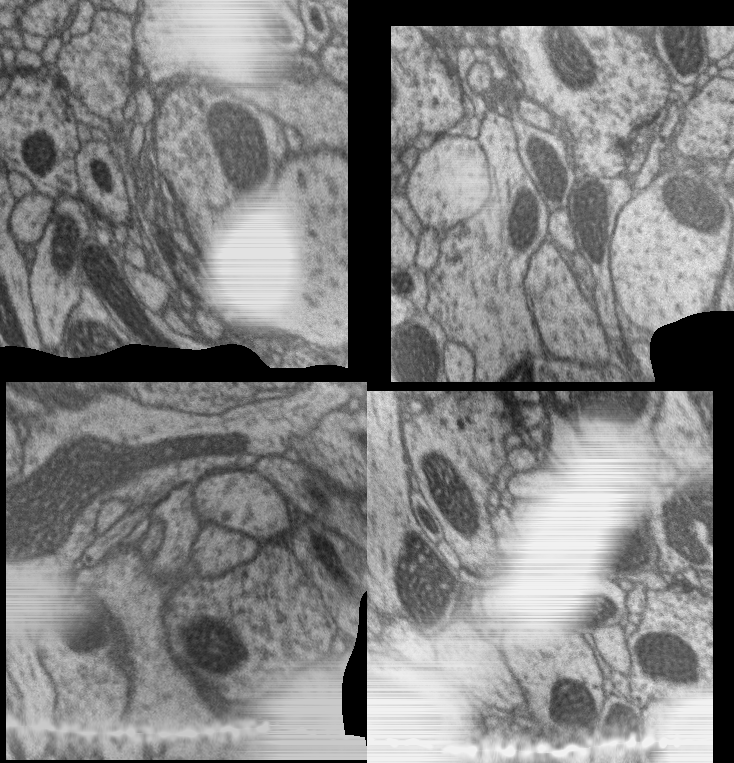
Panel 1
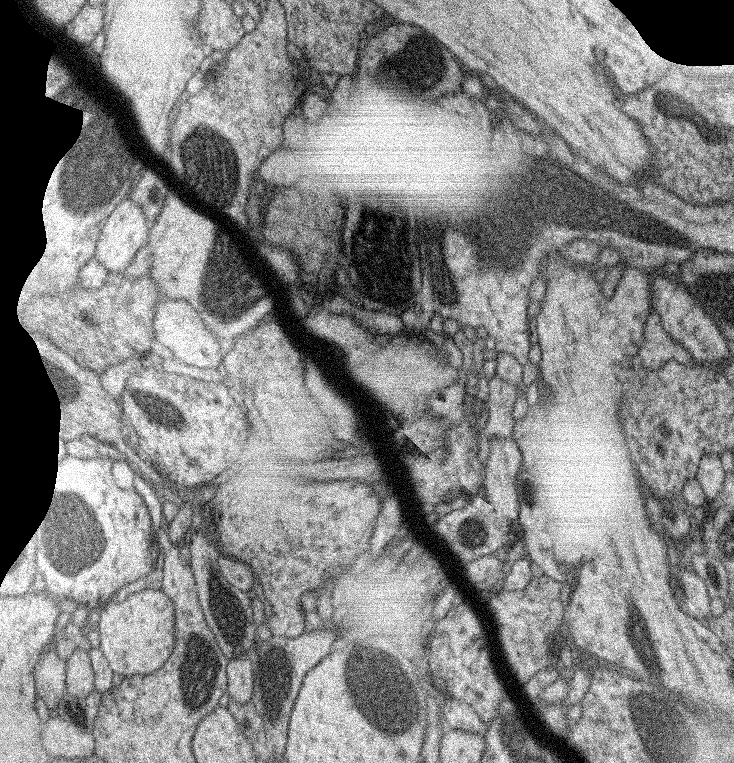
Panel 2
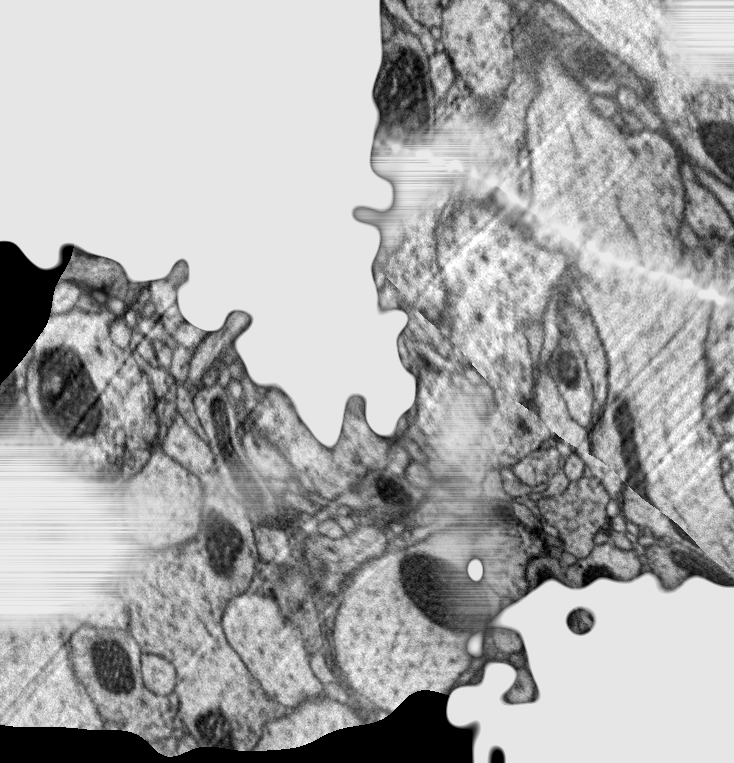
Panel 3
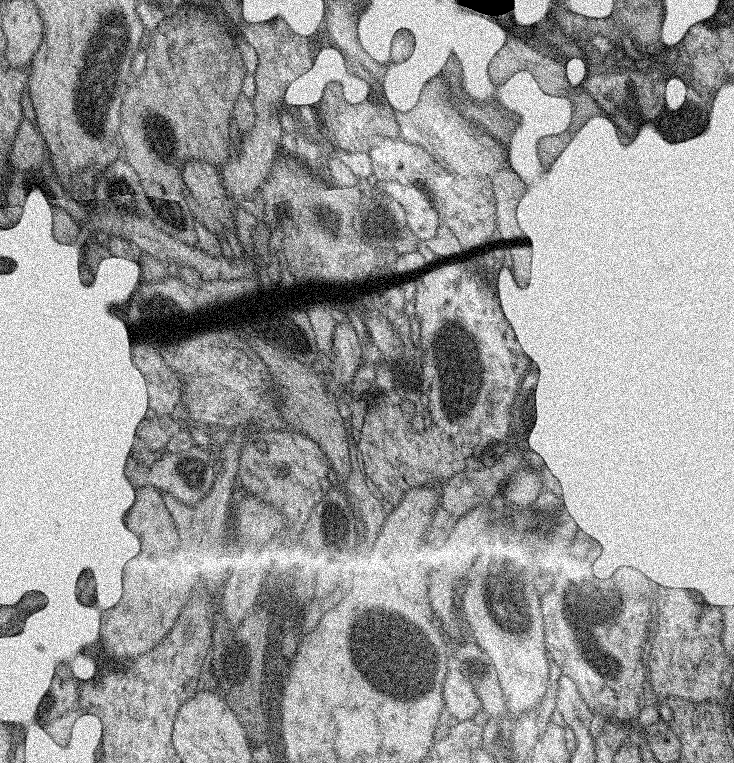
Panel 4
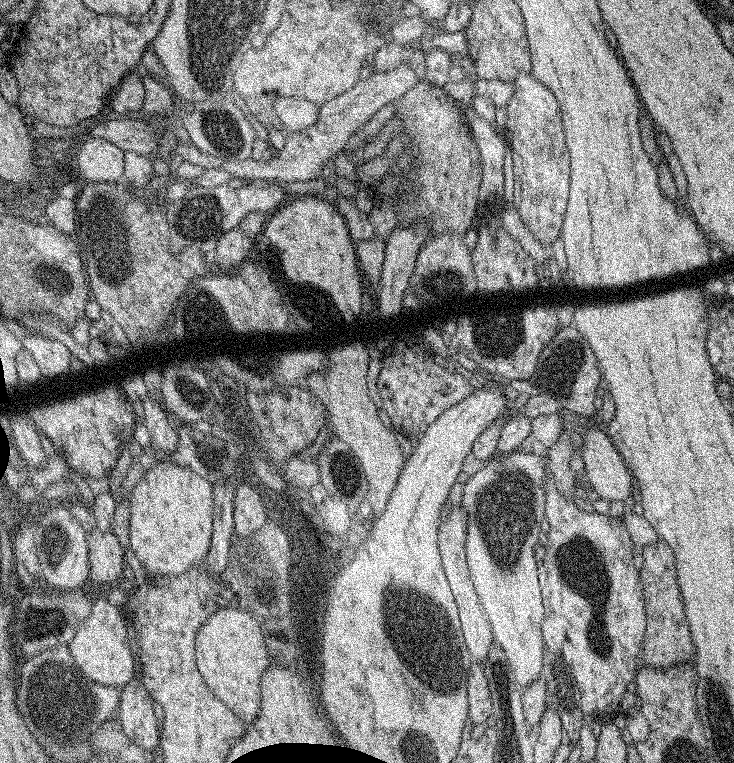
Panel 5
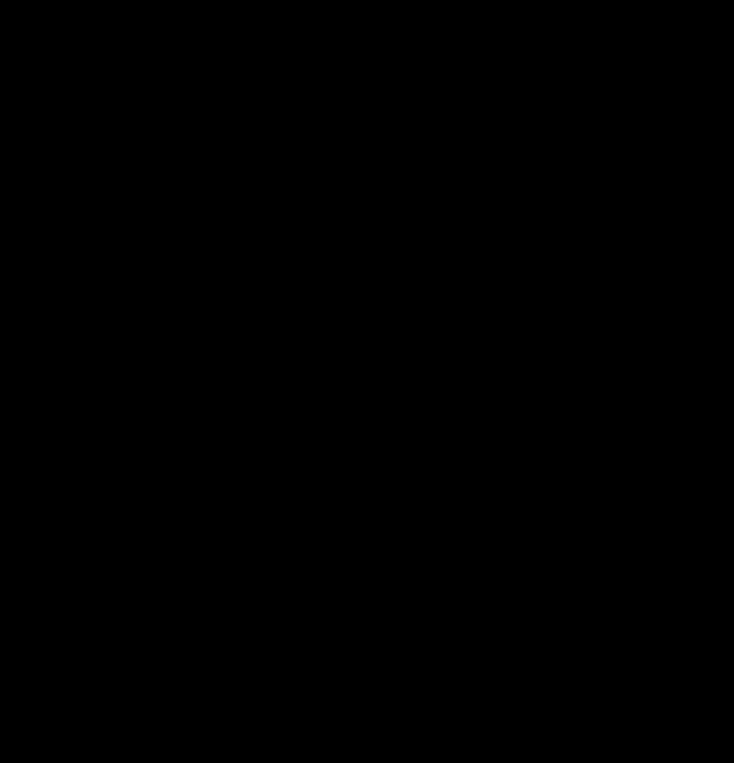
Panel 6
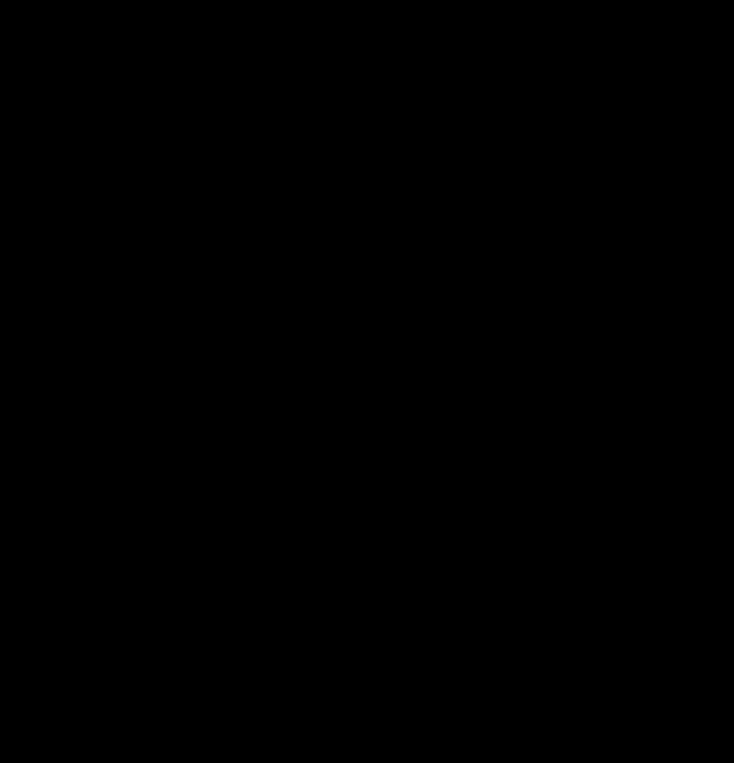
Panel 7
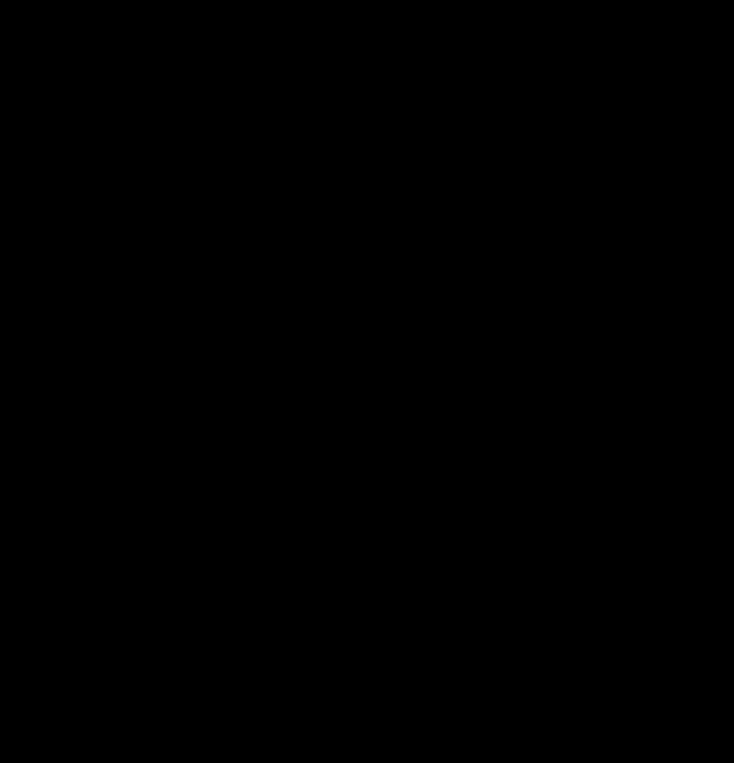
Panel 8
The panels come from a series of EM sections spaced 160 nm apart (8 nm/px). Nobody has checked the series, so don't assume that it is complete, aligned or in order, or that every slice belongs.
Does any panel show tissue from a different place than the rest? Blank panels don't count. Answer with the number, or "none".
none

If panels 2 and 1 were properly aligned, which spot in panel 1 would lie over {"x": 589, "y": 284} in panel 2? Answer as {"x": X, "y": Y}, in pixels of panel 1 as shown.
{"x": 143, "y": 529}

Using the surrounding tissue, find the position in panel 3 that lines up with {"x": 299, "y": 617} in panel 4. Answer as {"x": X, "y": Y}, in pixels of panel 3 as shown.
{"x": 354, "y": 560}

